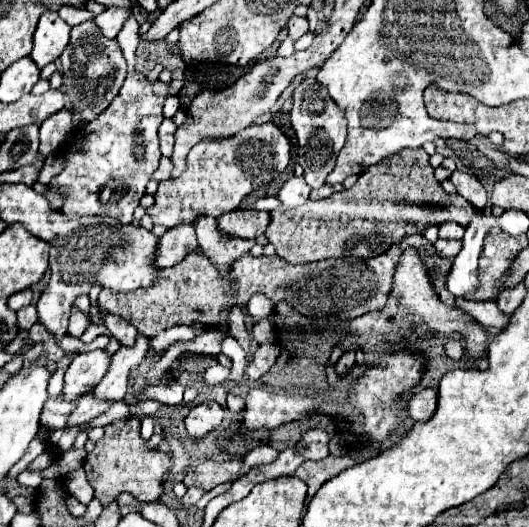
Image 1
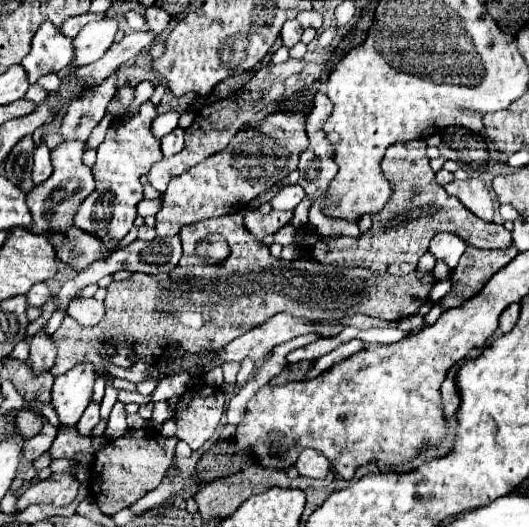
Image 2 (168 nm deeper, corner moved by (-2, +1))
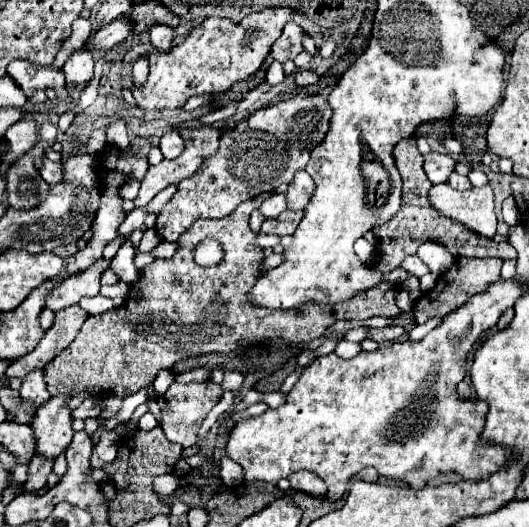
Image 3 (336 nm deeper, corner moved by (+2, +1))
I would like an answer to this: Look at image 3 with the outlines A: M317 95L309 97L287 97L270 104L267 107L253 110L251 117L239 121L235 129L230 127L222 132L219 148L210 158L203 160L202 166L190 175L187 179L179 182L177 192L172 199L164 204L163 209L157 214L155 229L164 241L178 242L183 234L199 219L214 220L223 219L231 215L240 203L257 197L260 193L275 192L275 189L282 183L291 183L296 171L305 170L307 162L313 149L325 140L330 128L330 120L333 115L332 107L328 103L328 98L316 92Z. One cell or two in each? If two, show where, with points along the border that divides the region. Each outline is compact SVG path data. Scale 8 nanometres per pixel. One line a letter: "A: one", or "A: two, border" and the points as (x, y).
A: one

